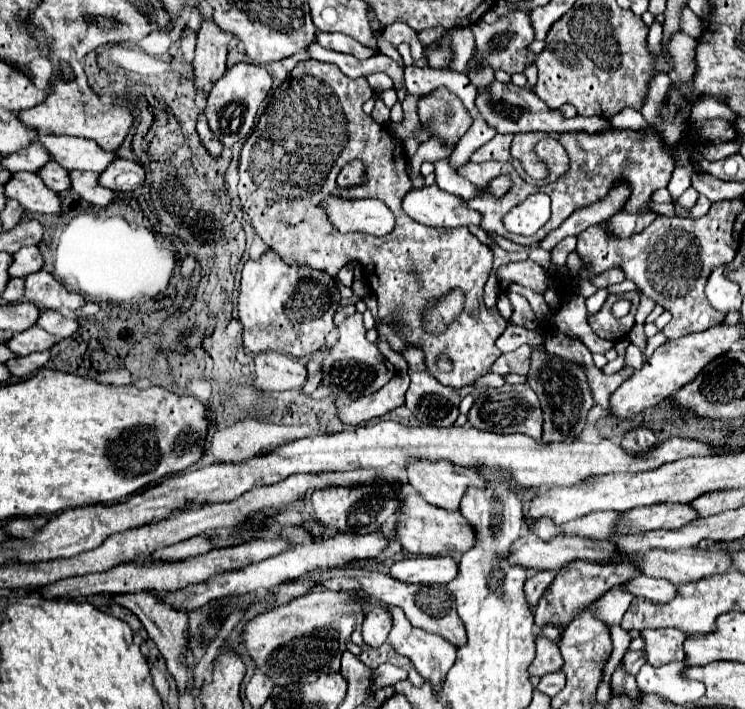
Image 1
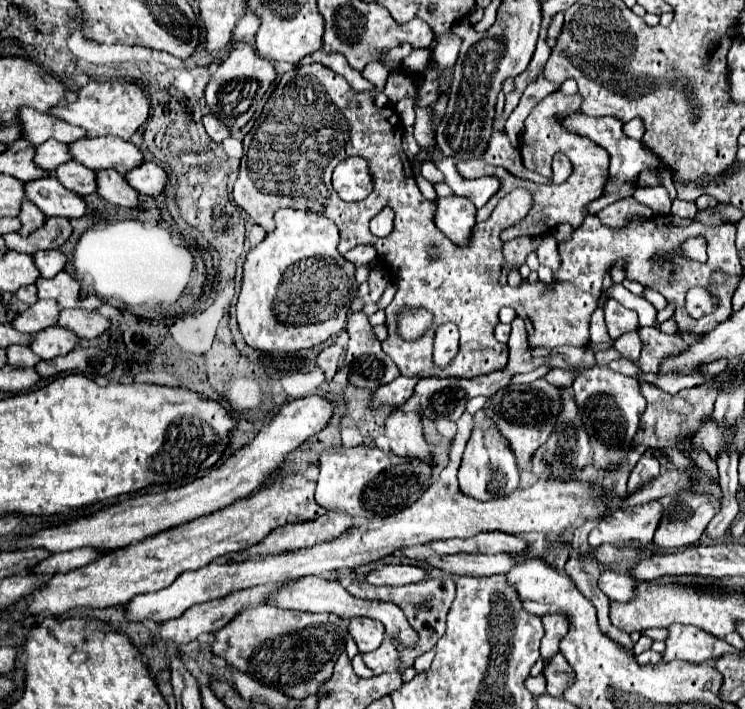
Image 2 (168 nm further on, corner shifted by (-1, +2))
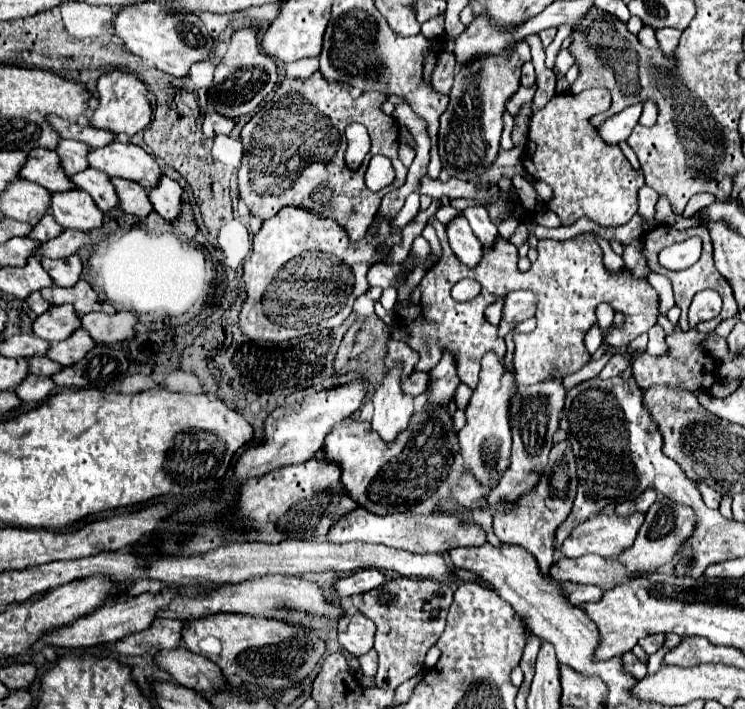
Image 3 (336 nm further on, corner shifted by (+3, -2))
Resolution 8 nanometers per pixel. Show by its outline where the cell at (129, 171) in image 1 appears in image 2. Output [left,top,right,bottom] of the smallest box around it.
[126,161,166,195]

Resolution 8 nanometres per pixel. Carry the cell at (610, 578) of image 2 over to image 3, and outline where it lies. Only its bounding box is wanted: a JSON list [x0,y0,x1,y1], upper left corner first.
[560,583,602,605]

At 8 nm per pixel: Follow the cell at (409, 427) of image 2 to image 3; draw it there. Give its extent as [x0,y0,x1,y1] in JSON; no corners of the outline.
[372,363,414,443]

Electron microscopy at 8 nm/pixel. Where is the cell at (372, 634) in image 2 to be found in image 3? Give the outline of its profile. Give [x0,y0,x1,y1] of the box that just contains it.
[338,611,376,657]

